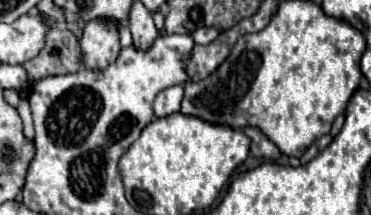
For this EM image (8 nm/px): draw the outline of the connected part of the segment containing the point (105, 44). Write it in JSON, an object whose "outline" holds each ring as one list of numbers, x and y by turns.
{"outline":[[110,19,88,21,84,27,84,35,80,39,80,47,84,67,104,69,120,53,118,23]]}

